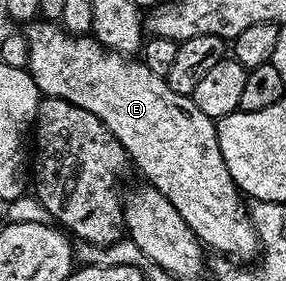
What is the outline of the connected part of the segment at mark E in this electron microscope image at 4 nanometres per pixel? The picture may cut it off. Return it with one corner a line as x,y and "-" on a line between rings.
30,22
25,25
24,35
28,44
28,71
43,97
60,98
72,102
72,106
80,106
80,110
88,110
88,114
96,114
96,118
100,118
100,122
104,122
118,139
120,146
124,146
129,163
142,171
141,179
160,190
160,194
180,210
180,218
188,222
207,249
215,248
231,256
234,262
250,260
254,255
255,259
259,255
258,235
247,205
242,205
243,193
234,185
224,154
220,154
215,117
204,114
204,110
196,106
193,96
176,94
166,77
152,74
141,59
127,59
123,53
105,48
93,35
68,32
61,23

